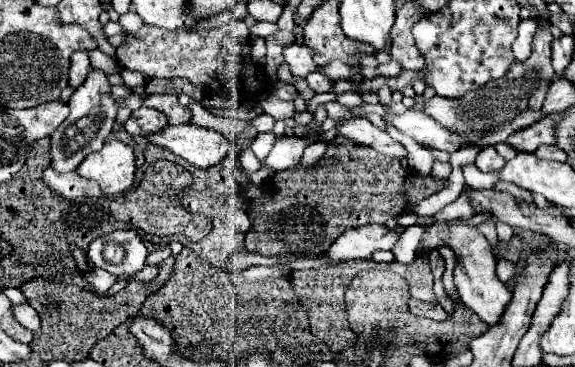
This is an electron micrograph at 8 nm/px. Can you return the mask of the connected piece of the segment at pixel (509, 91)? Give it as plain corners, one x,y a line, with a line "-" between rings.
538,28
532,40
532,54
524,62
512,64
508,70
508,76
504,80
490,80
484,84
484,88
476,88
476,92
466,92
460,100
448,100
442,96
434,96
424,104
424,98
414,94
412,88
404,90
404,96
410,96
416,100
416,104
422,104
422,110
432,116
438,124
444,124
450,132
456,132
458,136
466,138
466,144
480,142
486,134
490,134
490,128
496,128
508,120
514,120
524,108
528,108
528,98
532,92
538,90
540,84
550,84
554,80
554,68
552,68
552,56
550,56
550,42
552,34
546,28

